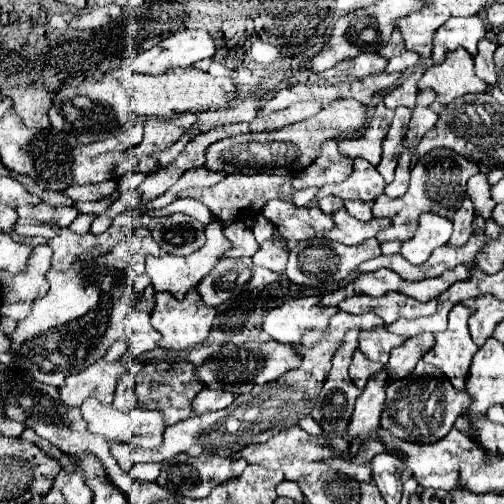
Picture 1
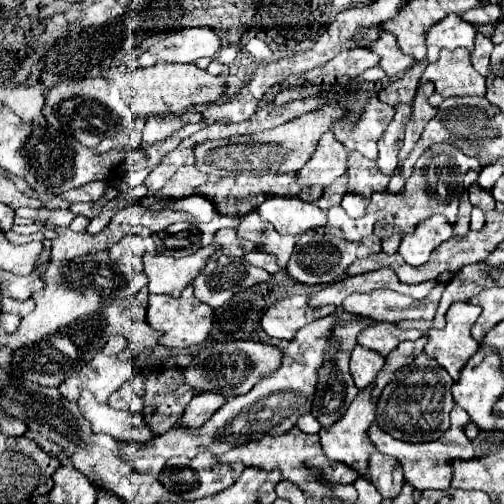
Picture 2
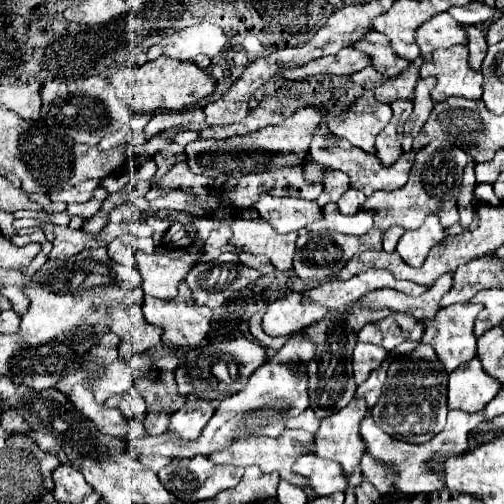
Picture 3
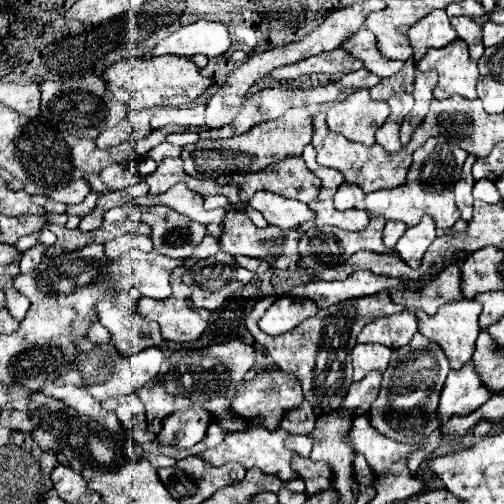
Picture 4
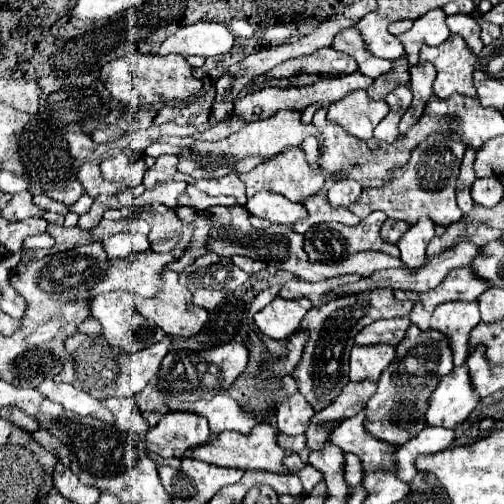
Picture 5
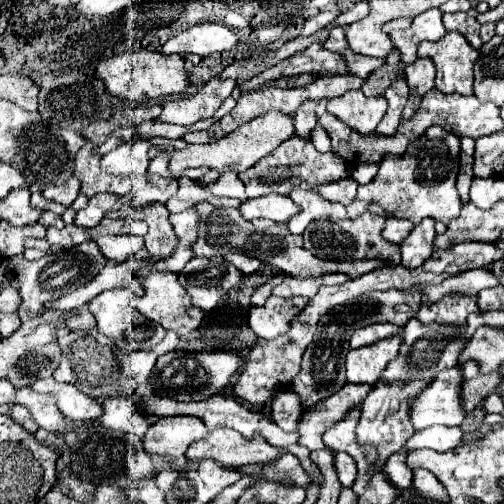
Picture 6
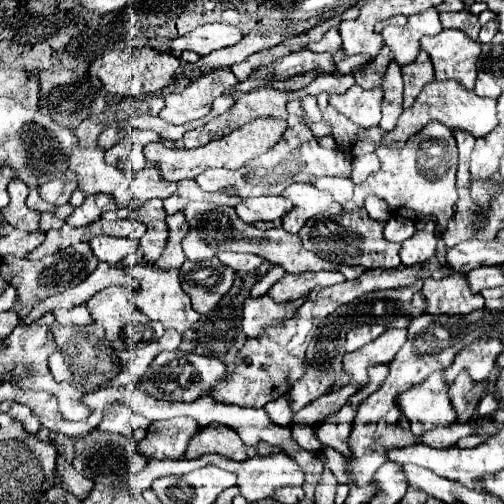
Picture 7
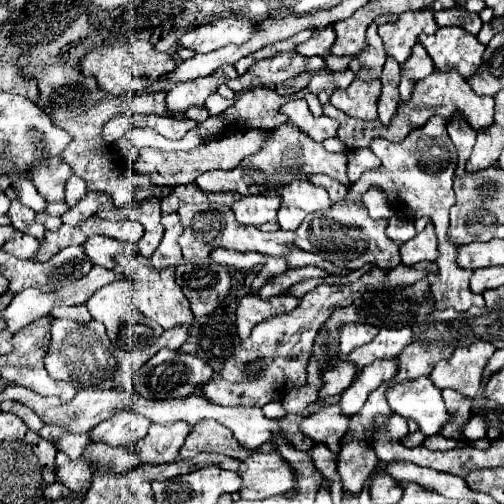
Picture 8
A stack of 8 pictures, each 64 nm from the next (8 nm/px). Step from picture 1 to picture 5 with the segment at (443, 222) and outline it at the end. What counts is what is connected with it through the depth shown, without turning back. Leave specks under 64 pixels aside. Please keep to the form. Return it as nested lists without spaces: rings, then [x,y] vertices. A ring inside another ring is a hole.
[[[422,216],[410,230],[398,240],[400,258],[408,268],[420,268],[426,260],[426,246],[434,238],[434,222]]]

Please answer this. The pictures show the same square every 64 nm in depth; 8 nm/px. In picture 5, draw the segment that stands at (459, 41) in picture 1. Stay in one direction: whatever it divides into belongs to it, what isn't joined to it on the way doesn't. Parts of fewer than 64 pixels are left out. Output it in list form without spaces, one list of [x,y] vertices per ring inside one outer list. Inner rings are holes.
[[[432,10],[432,12],[426,12],[422,18],[414,20],[414,28],[400,34],[398,38],[406,48],[410,66],[414,66],[414,64],[418,64],[422,44],[428,44],[428,46],[442,44],[444,40],[448,40],[450,34],[452,32],[446,26],[444,10]]]

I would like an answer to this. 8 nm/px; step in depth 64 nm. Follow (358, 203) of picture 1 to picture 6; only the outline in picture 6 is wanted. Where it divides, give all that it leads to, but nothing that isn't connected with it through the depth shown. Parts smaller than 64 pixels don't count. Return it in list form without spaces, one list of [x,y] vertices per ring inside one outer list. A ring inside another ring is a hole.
[[[346,178],[346,180],[334,182],[334,184],[322,186],[320,194],[330,202],[340,202],[340,204],[348,206],[356,196],[356,188],[358,188],[358,182],[354,178]]]

